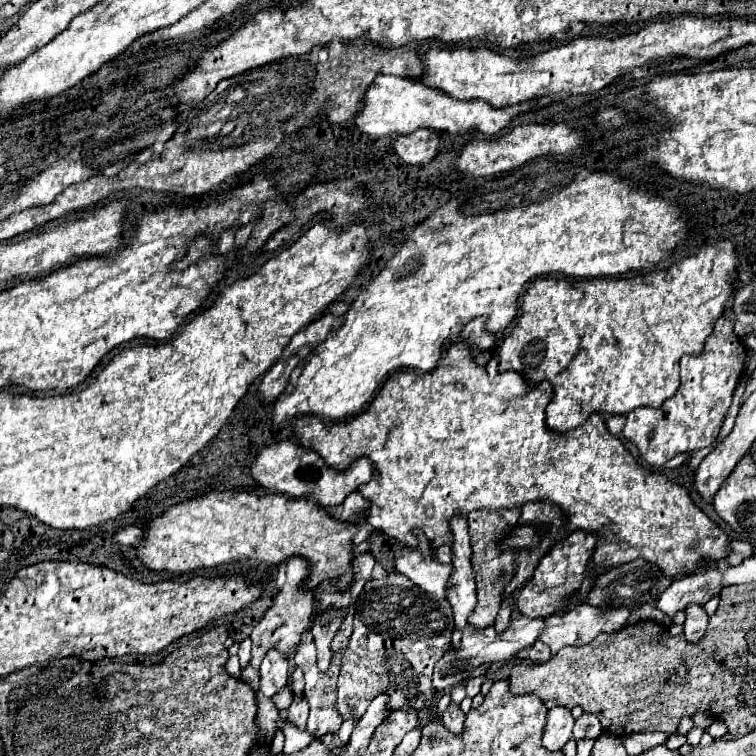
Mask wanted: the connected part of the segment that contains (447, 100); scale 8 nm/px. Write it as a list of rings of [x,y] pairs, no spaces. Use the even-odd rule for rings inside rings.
[[[377,75],[377,79],[369,85],[361,103],[363,103],[363,109],[355,115],[353,129],[357,129],[359,133],[371,139],[379,139],[381,135],[413,133],[421,127],[427,127],[433,131],[447,131],[447,133],[463,133],[475,127],[481,133],[493,135],[501,127],[505,127],[511,121],[511,117],[537,107],[535,101],[523,103],[523,105],[511,105],[503,109],[495,109],[485,101],[457,101],[445,95],[443,91],[425,87],[415,79],[395,77],[395,75]]]

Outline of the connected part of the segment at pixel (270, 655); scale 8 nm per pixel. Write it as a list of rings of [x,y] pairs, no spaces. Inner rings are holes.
[[[267,651],[263,657],[263,695],[273,697],[281,687],[287,685],[289,677],[289,663],[277,651]]]

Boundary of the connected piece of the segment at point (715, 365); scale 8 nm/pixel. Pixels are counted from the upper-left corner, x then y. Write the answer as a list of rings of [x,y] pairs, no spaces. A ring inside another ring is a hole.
[[[721,317],[715,323],[711,337],[707,337],[703,353],[699,357],[681,357],[681,385],[677,393],[659,409],[639,407],[627,413],[623,435],[637,445],[643,459],[653,467],[663,467],[677,453],[707,447],[719,435],[733,399],[733,389],[743,371],[743,359],[745,345],[733,333],[733,323],[727,317]]]

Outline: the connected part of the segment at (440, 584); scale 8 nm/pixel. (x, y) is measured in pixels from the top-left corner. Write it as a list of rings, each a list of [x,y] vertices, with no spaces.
[[[417,533],[419,547],[417,549],[403,549],[395,557],[395,567],[399,573],[409,577],[421,591],[433,595],[435,599],[445,599],[449,593],[449,579],[451,579],[451,565],[443,565],[423,555],[429,553],[429,541],[423,533]]]

